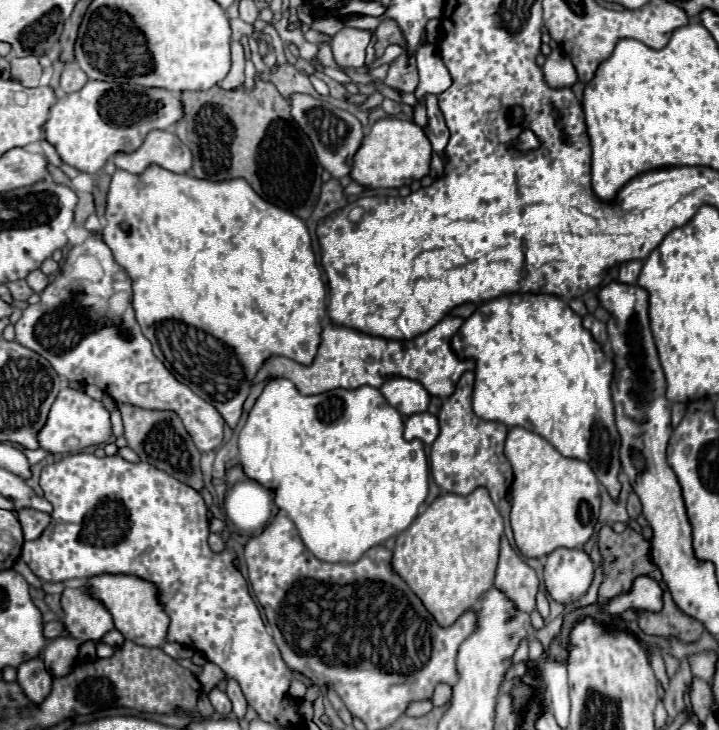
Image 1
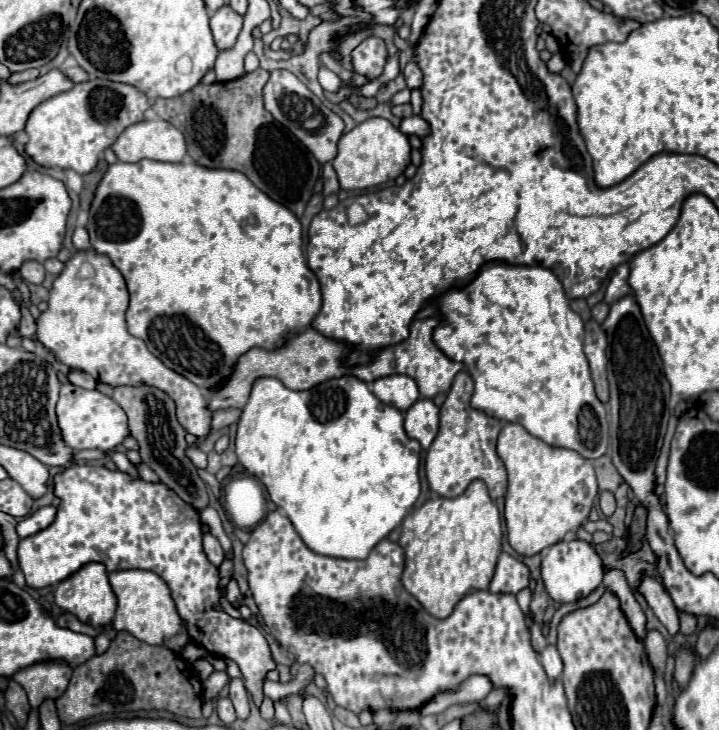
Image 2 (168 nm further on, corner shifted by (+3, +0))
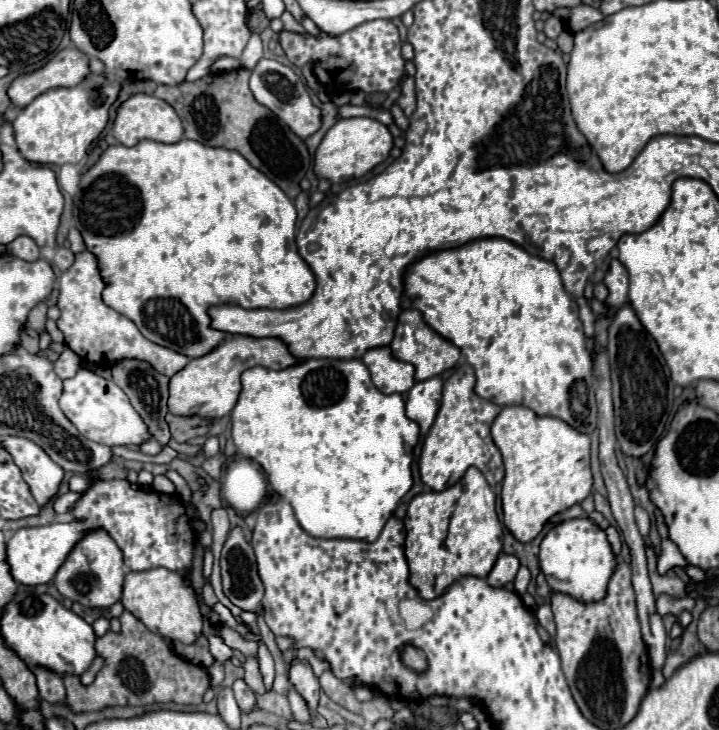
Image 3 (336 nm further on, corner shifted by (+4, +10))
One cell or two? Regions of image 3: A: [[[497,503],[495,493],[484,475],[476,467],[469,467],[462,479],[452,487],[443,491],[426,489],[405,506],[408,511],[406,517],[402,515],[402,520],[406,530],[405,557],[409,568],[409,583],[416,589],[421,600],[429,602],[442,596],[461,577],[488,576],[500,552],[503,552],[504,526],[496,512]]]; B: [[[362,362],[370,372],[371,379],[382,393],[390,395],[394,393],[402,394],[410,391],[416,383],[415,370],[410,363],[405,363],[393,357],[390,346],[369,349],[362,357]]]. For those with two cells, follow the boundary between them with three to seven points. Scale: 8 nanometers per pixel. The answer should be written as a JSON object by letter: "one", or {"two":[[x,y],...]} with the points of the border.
{"A":"one","B":"one"}

